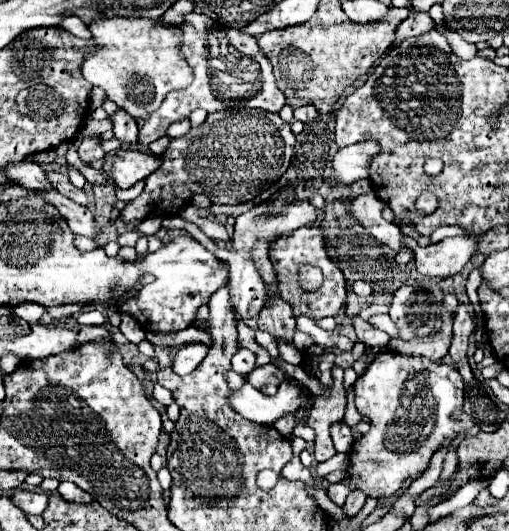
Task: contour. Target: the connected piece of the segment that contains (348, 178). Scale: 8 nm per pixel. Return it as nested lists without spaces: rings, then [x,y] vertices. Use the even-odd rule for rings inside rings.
[[[361,142],[339,148],[333,158],[333,172],[337,184],[353,184],[369,176],[369,158],[379,154],[377,142]]]

